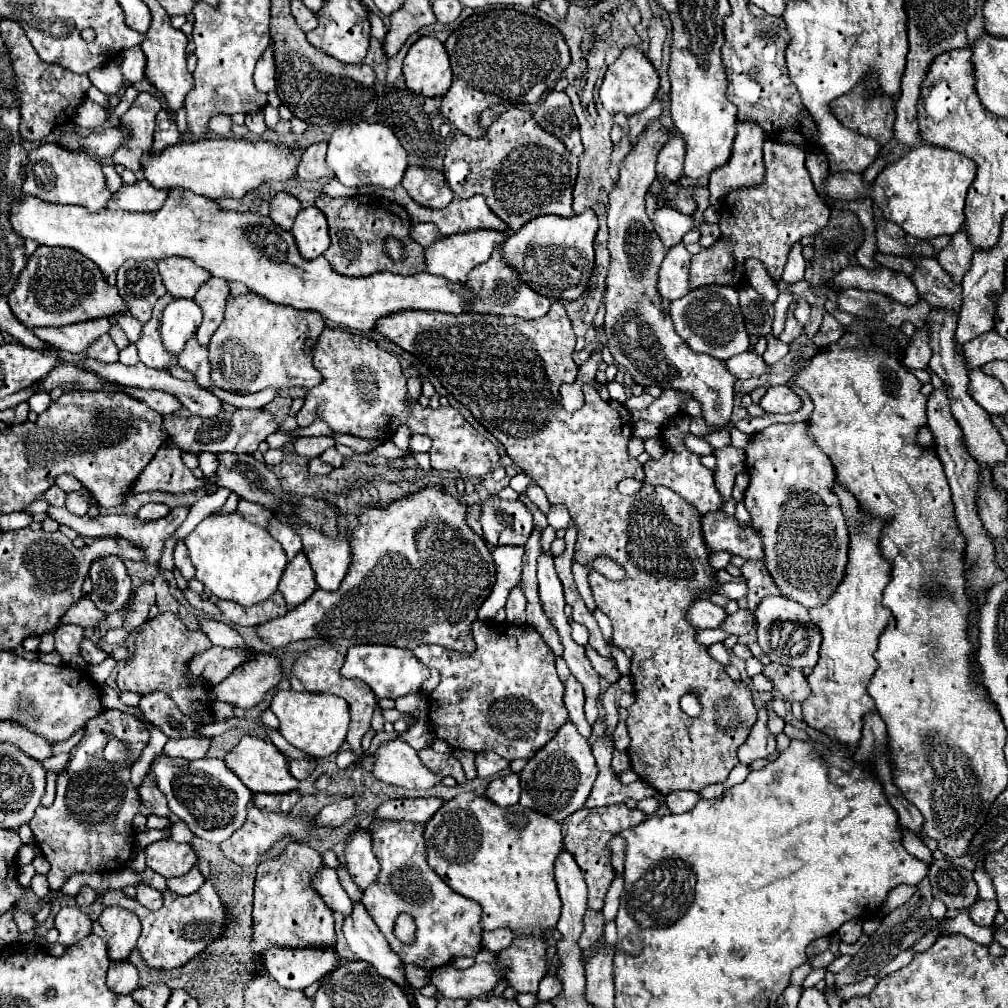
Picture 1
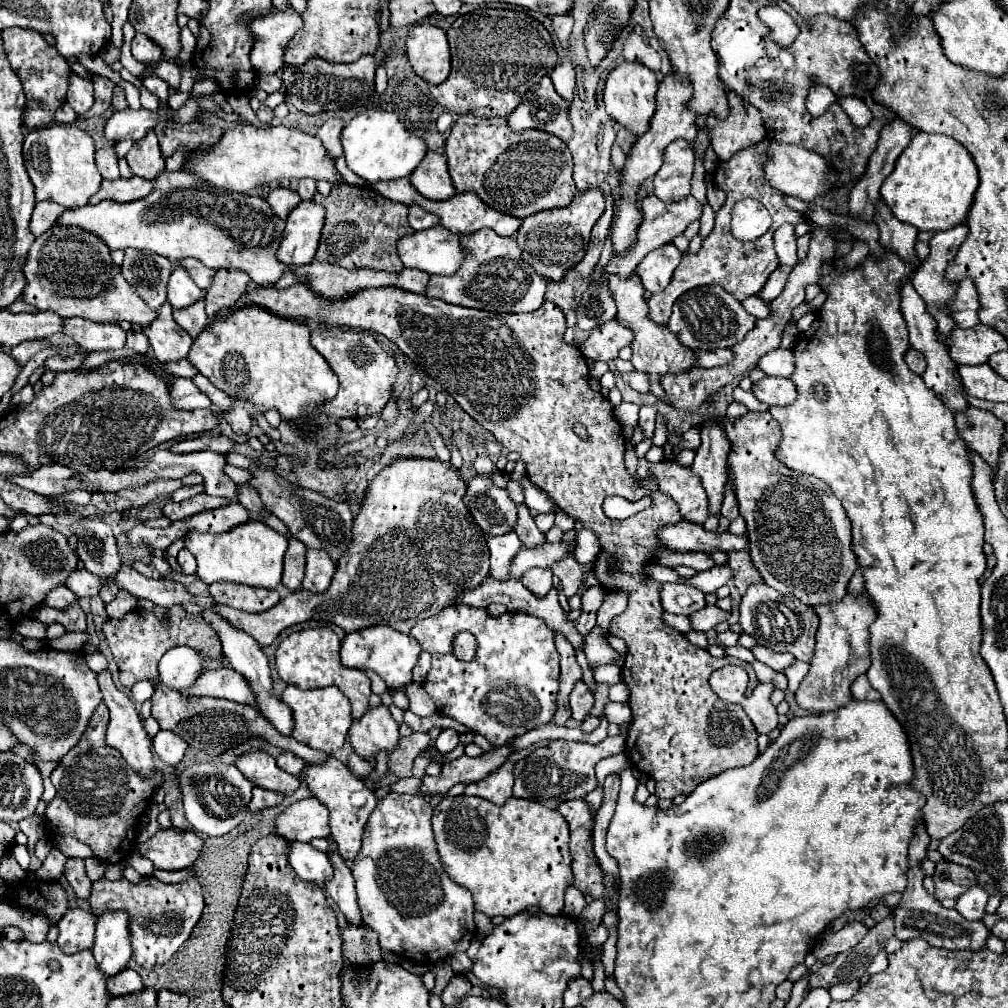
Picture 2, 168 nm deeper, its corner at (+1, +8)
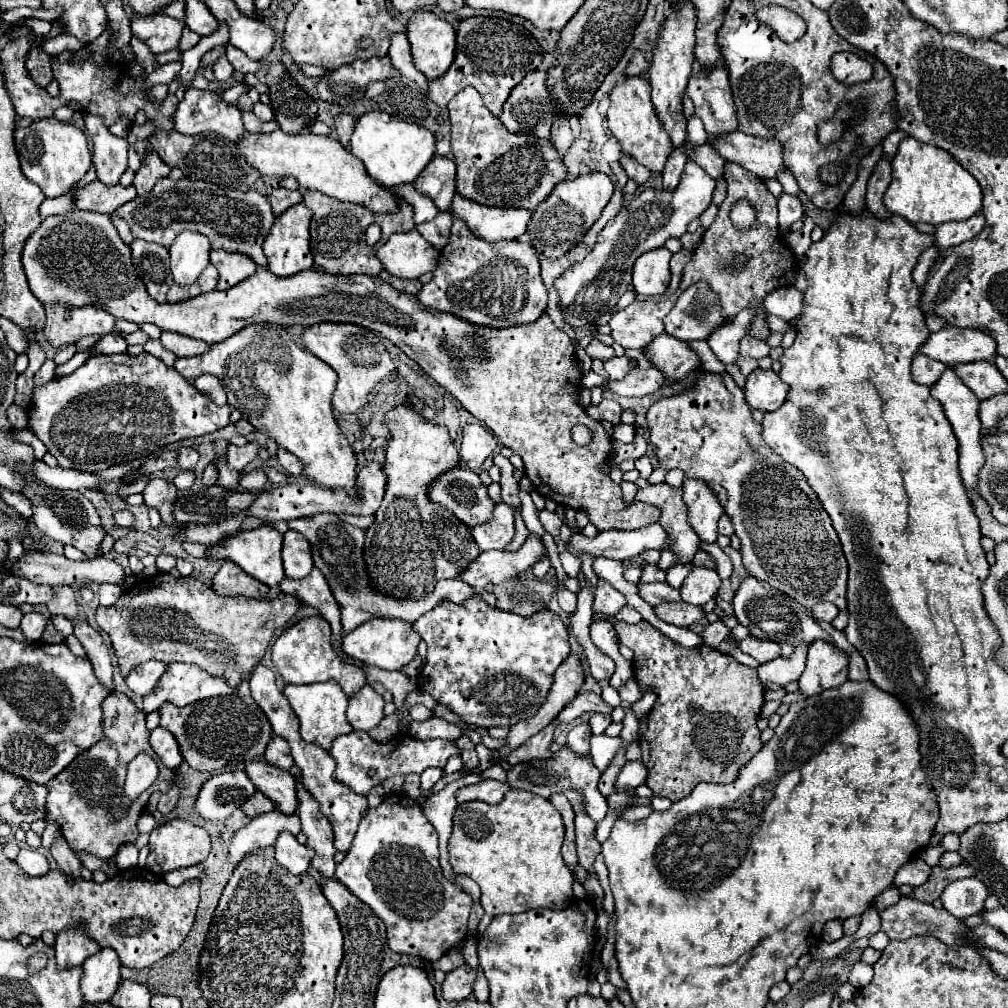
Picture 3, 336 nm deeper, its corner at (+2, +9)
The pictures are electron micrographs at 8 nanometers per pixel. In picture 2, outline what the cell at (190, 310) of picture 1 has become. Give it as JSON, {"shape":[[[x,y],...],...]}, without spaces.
{"shape":[[[175,265],[175,271],[169,277],[167,287],[167,301],[173,309],[185,309],[199,301],[203,297],[203,291],[193,283],[193,279],[187,275],[187,271],[179,265]]]}

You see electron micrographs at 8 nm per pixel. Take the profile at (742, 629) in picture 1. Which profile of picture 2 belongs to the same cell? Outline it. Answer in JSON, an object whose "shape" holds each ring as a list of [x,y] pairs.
{"shape":[[[707,605],[705,609],[701,609],[699,613],[691,615],[691,623],[695,631],[709,631],[713,629],[717,623],[721,621],[729,621],[731,611],[723,611],[717,605]]]}

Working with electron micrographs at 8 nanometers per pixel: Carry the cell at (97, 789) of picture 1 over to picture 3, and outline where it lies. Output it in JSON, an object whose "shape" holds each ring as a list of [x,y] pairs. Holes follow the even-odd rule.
{"shape":[[[110,692],[102,704],[104,708],[104,738],[94,744],[90,750],[82,752],[66,770],[62,770],[54,780],[46,784],[48,788],[48,820],[54,820],[60,826],[60,834],[70,844],[70,848],[78,852],[88,852],[98,858],[112,858],[122,844],[134,844],[138,838],[136,822],[144,812],[148,796],[154,791],[166,791],[170,788],[174,772],[166,768],[157,754],[148,744],[150,730],[146,728],[146,714],[136,708],[136,704],[124,692]],[[140,752],[146,752],[153,757],[159,768],[159,775],[154,784],[142,792],[130,806],[126,818],[122,820],[108,820],[106,810],[120,800],[124,780],[126,780],[126,766],[134,760]]]}

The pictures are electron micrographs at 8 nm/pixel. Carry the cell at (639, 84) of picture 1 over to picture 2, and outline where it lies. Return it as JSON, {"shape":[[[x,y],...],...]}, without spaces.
{"shape":[[[623,61],[619,63],[607,77],[605,89],[603,89],[603,103],[611,119],[619,121],[625,129],[629,129],[635,135],[641,135],[647,131],[647,123],[653,117],[655,111],[655,91],[657,91],[657,75],[637,61]]]}

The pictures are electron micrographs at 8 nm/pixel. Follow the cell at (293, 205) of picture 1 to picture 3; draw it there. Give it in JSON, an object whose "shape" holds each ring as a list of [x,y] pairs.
{"shape":[[[278,188],[274,190],[270,196],[268,196],[270,204],[272,204],[272,210],[274,210],[274,216],[282,214],[286,208],[302,202],[302,194],[298,190],[286,190],[286,188]]]}

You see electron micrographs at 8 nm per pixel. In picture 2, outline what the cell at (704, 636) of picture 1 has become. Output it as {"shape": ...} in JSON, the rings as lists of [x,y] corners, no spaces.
{"shape":[[[664,611],[662,619],[669,626],[677,629],[677,631],[683,634],[686,634],[689,631],[693,630],[689,618],[683,615],[673,615],[671,613],[668,613],[667,611]]]}

